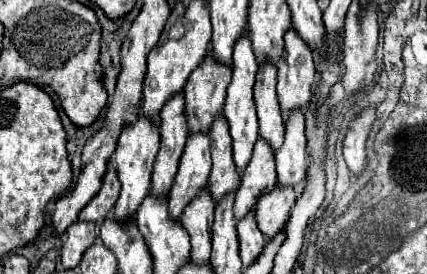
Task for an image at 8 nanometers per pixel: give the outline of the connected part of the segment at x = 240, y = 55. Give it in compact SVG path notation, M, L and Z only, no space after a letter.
M245 35L245 37L241 37L241 41L237 41L237 47L233 51L233 79L231 79L231 85L227 91L225 115L223 115L229 123L231 137L233 137L233 161L241 171L249 165L251 155L253 155L253 145L259 139L259 119L257 119L255 101L253 101L253 85L255 85L257 71L259 71L259 65L251 51L249 37Z

